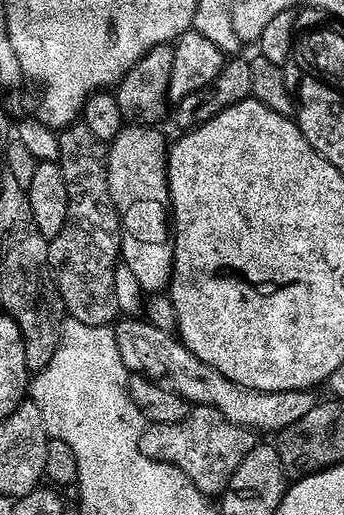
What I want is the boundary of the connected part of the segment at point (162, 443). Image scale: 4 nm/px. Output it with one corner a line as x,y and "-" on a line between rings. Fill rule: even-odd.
198,405
189,408
186,419
178,419
178,423
145,424
140,450
150,459
178,467
205,495
219,495
230,483
230,475
238,471
238,463
256,444
258,437
253,430
230,423
218,411

